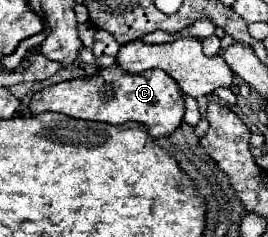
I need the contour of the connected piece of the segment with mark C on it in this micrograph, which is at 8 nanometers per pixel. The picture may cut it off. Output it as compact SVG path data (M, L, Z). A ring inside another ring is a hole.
M119 65L97 71L93 77L79 77L71 81L55 83L47 89L37 91L29 103L31 115L45 111L63 113L73 119L105 121L113 125L123 125L127 121L141 121L147 125L153 137L171 135L183 123L183 93L179 85L159 69L149 69L143 73L129 73L119 69Z

